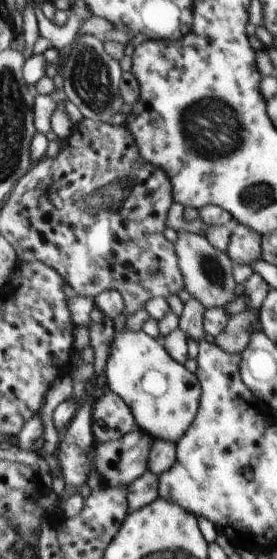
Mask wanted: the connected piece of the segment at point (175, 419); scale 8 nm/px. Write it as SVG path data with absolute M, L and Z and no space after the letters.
M125 329L122 333L116 333L104 372L102 379L106 379L108 388L118 394L134 413L136 427L153 440L163 439L177 444L195 420L202 395L199 379L185 365L170 357L161 340L151 338L141 330L130 332Z

